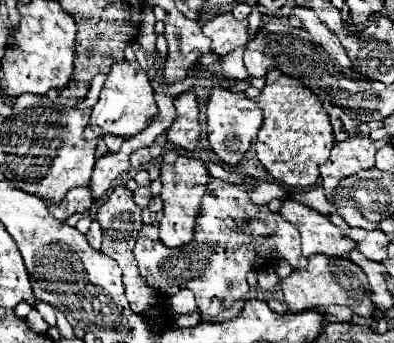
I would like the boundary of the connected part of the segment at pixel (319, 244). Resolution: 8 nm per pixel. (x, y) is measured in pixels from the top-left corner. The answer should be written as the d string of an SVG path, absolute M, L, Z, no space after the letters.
M285 200L279 214L293 222L295 228L301 234L303 244L303 256L311 254L327 254L327 256L339 256L345 258L351 248L355 248L355 242L345 238L331 220L299 202Z

